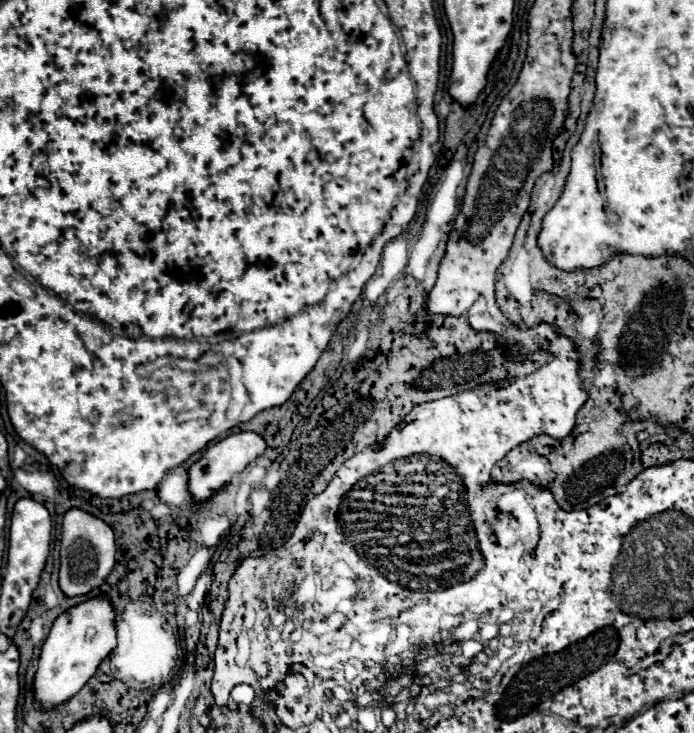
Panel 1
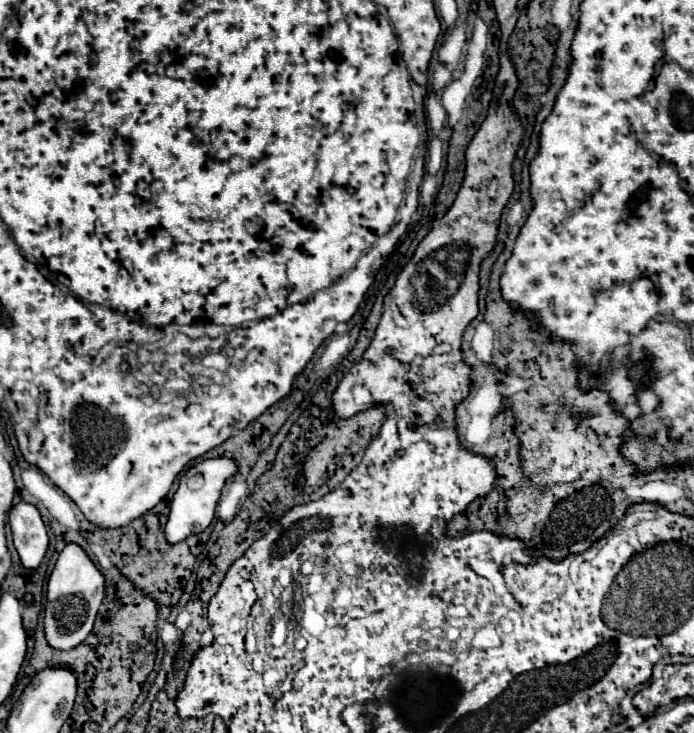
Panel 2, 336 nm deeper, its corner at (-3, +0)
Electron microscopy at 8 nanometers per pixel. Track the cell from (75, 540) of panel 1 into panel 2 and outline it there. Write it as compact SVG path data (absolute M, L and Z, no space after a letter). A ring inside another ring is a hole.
M69 543L59 553L59 559L47 581L47 603L45 603L43 625L49 647L67 651L81 645L93 629L103 595L105 595L105 579L101 571L95 567L95 563L87 557L87 553L79 545Z

